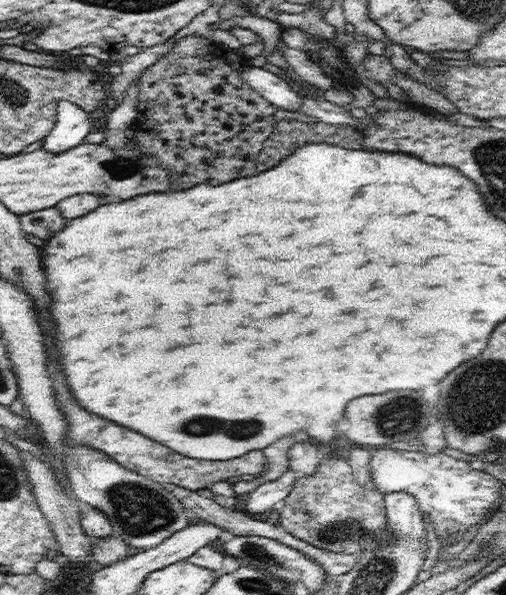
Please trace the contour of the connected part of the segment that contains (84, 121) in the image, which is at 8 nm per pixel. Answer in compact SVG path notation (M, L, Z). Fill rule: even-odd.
M69 100L57 103L56 124L42 141L42 148L53 153L61 153L83 143L91 133L93 120L89 112Z

